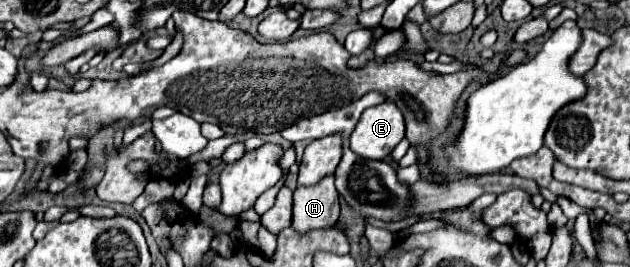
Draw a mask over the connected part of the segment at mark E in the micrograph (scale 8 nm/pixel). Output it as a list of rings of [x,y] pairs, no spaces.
[[[384,101],[366,109],[350,135],[350,149],[364,159],[384,159],[404,137],[400,109]]]

